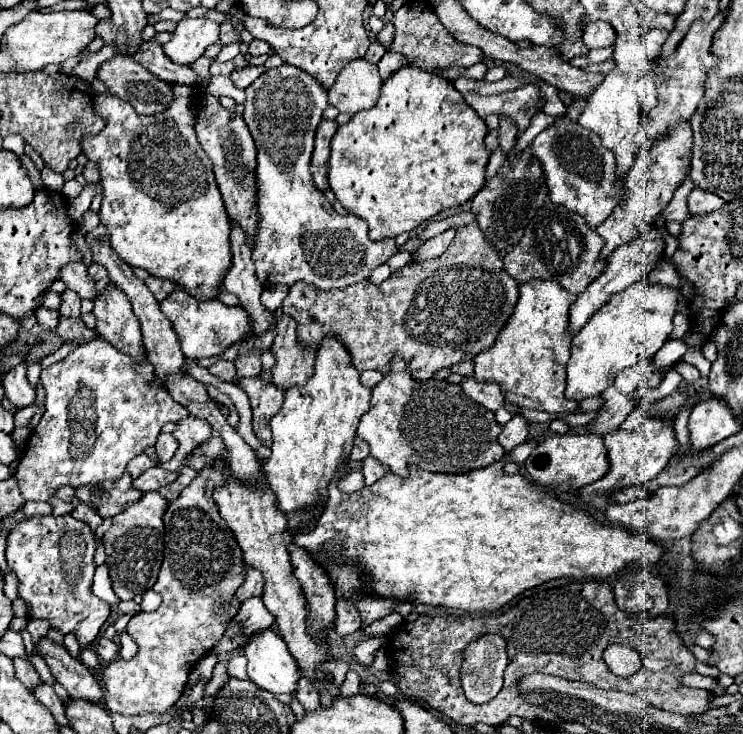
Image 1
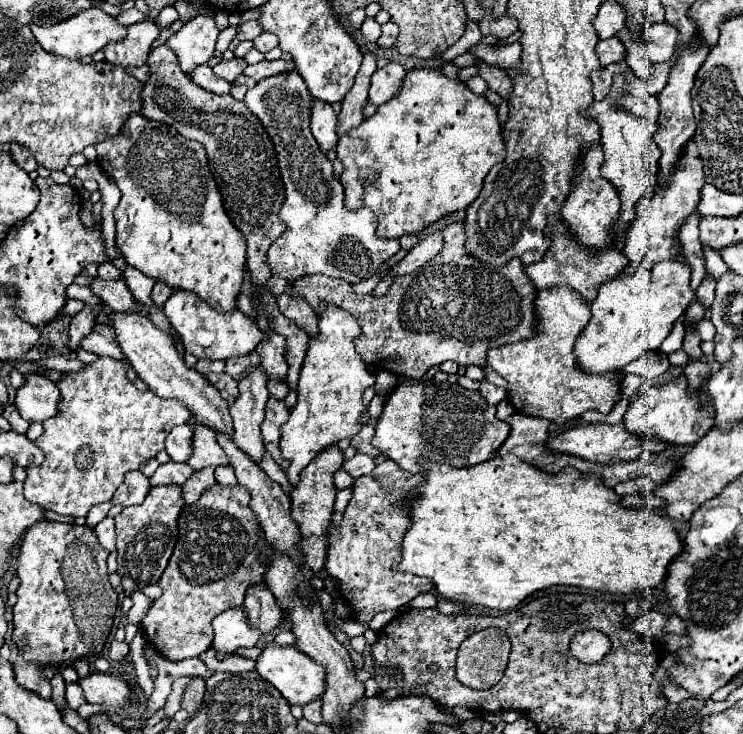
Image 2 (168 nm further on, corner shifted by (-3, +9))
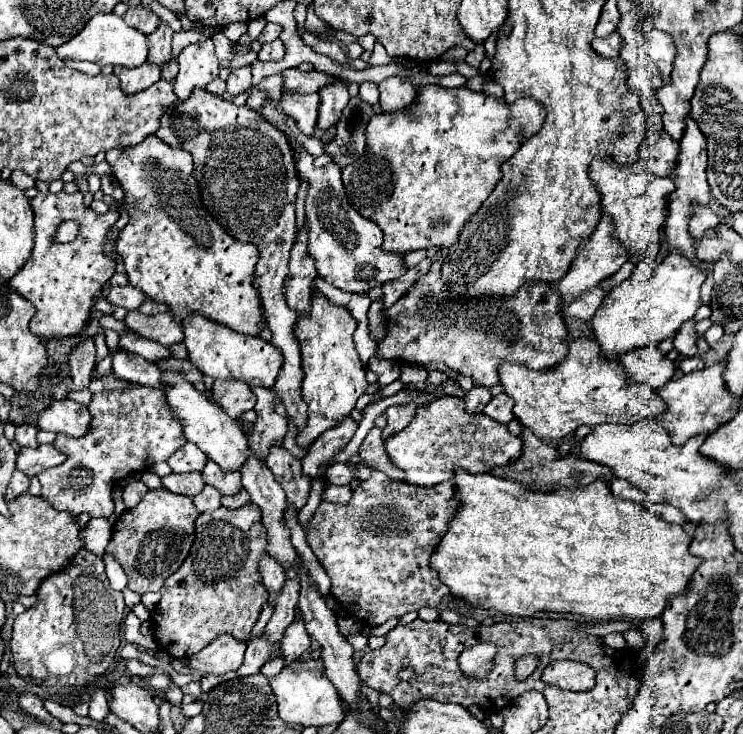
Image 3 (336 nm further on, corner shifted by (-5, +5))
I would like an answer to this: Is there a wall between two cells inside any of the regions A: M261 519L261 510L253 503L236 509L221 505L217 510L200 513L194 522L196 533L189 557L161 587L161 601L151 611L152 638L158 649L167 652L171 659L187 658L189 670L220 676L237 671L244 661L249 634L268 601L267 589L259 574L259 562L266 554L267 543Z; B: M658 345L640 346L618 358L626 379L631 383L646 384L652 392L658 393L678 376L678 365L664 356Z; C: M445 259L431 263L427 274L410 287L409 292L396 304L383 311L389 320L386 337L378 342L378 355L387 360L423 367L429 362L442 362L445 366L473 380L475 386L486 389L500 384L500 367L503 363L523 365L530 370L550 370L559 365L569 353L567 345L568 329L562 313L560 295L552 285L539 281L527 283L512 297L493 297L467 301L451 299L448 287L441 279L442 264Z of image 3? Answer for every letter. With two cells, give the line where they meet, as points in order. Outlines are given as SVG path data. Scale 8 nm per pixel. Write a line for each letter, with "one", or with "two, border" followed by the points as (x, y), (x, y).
A: two, border (246, 642), (239, 641), (232, 635), (223, 633), (214, 638), (197, 653), (187, 658)
B: one
C: one

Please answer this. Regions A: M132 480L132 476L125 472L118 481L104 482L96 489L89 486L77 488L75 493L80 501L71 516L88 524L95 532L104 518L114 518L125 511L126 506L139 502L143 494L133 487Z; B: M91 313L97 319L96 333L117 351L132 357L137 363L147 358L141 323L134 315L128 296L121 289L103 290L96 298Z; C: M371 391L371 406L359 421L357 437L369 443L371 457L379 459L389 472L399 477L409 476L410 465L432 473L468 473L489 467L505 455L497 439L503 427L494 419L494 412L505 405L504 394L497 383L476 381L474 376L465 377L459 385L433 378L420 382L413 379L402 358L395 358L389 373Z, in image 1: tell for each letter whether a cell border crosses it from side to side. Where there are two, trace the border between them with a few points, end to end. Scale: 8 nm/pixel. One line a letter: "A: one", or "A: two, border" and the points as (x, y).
A: two, border (80, 500), (92, 508), (103, 518)
B: one
C: two, border (458, 386), (468, 397), (493, 412)

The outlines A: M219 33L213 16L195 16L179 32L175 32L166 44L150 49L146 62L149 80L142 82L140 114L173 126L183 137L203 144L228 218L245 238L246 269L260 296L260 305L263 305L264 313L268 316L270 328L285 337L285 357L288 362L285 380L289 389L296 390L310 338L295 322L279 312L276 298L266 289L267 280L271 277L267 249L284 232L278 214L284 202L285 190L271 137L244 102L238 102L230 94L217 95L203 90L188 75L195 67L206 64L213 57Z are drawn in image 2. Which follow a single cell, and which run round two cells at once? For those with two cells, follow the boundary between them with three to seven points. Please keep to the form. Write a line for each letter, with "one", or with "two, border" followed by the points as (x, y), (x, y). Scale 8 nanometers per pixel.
A: two, border (166, 44), (174, 54), (179, 68), (187, 75)

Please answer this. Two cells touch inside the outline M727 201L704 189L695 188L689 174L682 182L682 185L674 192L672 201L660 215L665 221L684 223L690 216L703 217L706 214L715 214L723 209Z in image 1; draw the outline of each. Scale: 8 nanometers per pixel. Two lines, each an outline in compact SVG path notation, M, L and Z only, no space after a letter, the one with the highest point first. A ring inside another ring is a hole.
M686 174L682 185L674 192L672 201L670 201L664 211L660 213L666 222L673 221L676 223L684 223L684 221L690 219L691 214L688 210L687 199L694 188L690 175Z
M694 188L687 199L688 210L691 216L703 217L706 214L715 214L723 209L727 201L704 189Z

